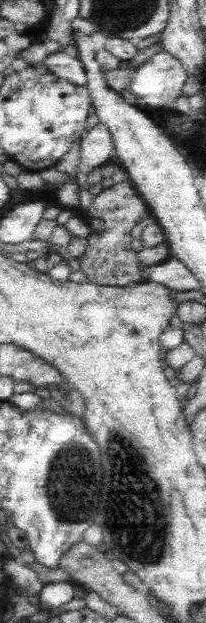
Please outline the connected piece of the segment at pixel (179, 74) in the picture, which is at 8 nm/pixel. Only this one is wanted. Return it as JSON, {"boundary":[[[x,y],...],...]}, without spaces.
{"boundary":[[[161,51],[154,54],[132,71],[128,89],[134,94],[138,105],[167,109],[171,107],[171,102],[175,98],[182,95],[187,72],[182,62],[168,52]]]}

